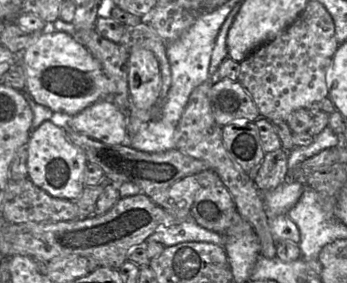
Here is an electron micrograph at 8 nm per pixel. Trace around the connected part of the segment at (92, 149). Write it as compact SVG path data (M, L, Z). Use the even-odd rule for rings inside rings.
M68 123L63 130L68 140L85 154L87 161L97 164L103 170L107 180L114 184L135 183L140 187L141 192L159 206L165 201L169 188L175 182L186 176L210 169L204 161L193 158L177 148L159 153L147 153L122 144L104 144L76 131Z

